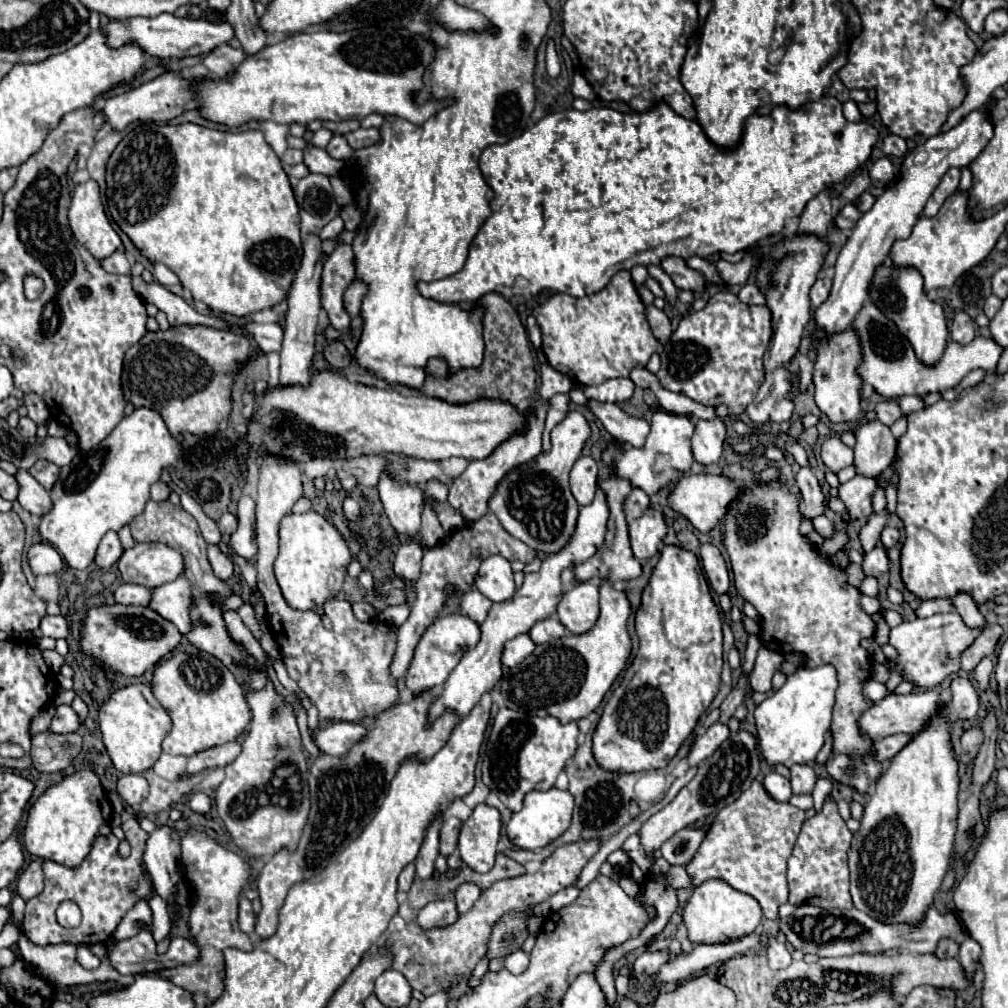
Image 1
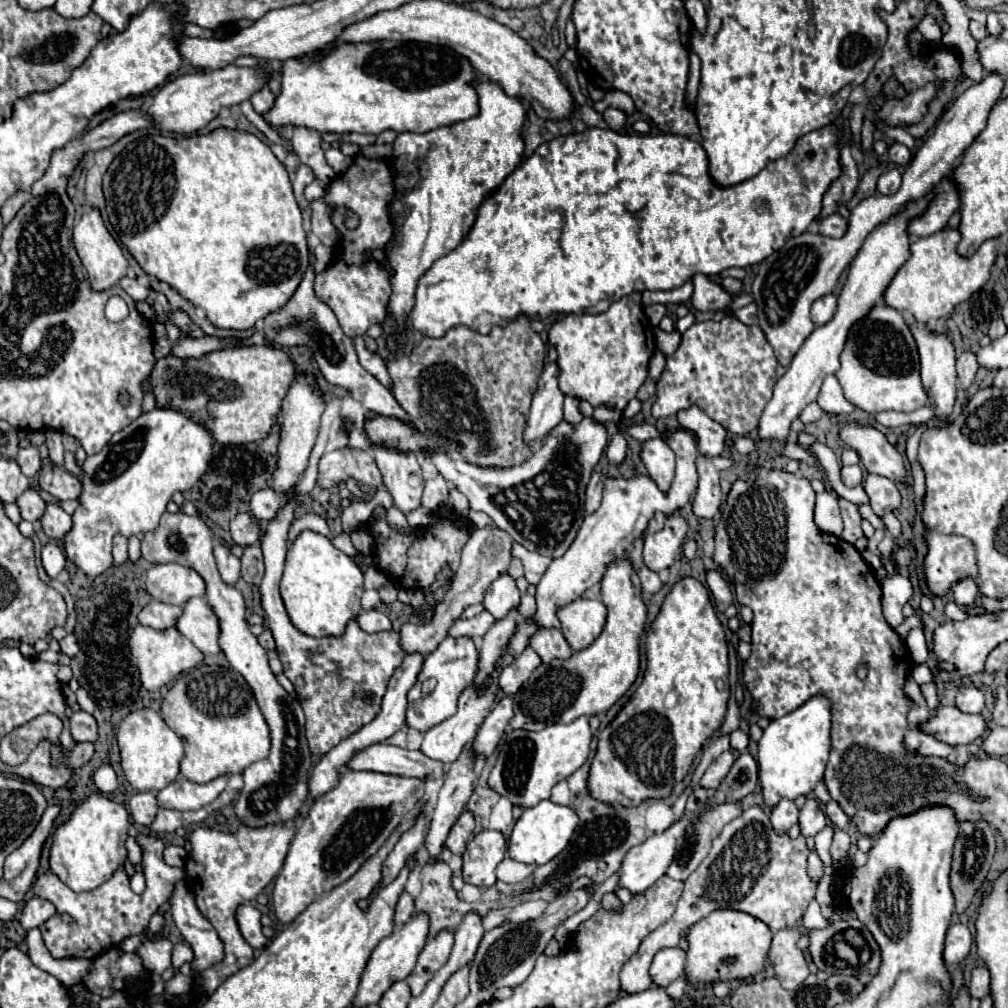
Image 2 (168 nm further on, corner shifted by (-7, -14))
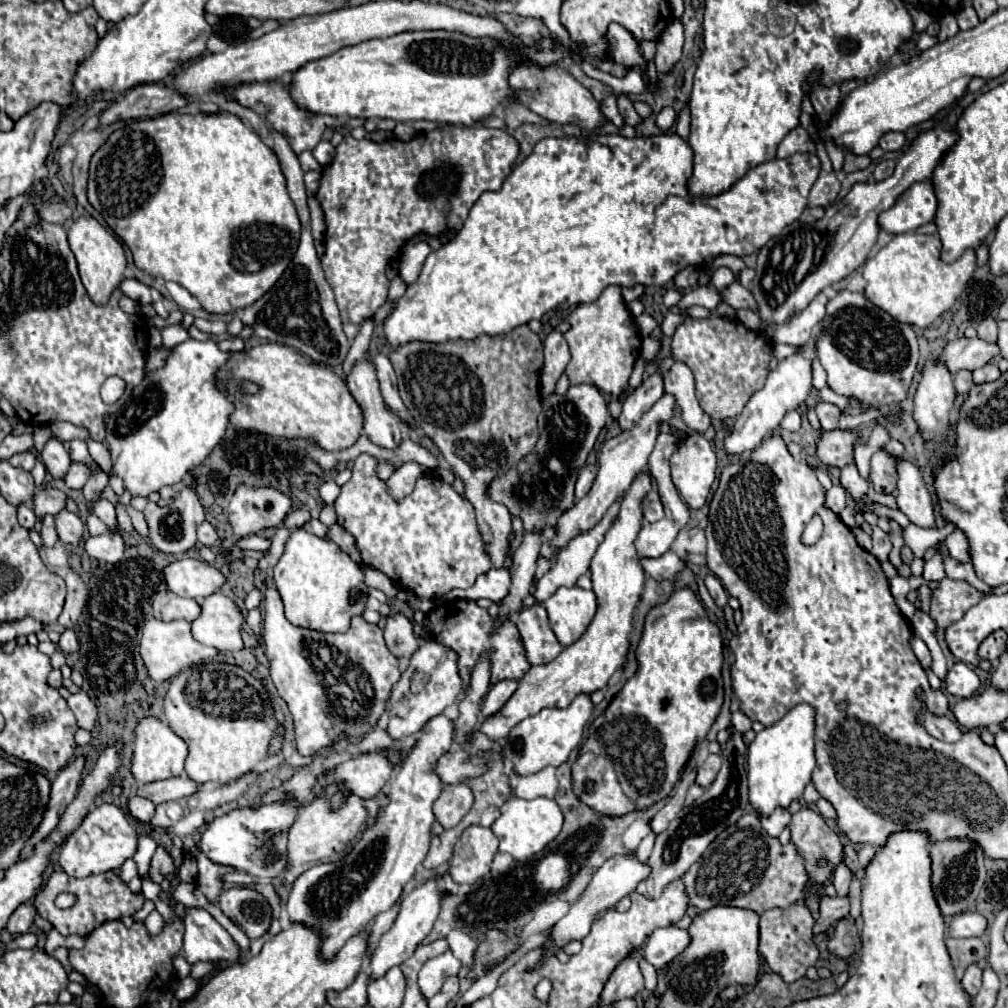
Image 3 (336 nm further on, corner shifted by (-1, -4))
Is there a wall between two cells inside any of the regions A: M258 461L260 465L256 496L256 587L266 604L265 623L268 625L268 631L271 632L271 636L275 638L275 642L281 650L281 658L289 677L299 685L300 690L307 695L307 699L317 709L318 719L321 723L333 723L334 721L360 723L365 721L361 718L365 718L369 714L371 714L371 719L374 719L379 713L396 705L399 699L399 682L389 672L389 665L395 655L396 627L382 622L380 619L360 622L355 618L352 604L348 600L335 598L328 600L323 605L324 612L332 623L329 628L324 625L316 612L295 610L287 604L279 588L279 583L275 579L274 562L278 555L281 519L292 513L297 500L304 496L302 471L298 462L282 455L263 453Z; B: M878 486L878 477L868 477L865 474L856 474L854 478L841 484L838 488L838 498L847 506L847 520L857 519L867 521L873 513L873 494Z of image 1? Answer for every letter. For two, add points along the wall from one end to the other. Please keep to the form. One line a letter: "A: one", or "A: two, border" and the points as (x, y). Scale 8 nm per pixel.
A: one
B: one

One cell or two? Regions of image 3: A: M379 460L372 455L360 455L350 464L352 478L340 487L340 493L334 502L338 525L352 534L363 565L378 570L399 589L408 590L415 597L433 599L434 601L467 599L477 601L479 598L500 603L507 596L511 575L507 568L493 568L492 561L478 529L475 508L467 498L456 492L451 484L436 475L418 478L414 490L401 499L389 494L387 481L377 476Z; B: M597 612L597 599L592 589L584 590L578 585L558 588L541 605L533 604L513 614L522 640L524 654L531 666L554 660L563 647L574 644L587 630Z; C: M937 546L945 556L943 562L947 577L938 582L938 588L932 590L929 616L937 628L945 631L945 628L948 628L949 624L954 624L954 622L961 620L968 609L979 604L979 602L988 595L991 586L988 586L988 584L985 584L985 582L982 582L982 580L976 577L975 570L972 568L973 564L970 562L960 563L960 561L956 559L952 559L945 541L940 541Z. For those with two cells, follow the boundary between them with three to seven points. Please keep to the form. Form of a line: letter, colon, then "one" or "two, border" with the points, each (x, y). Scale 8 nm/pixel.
A: two, border (492, 568), (481, 573), (470, 587), (466, 589), (453, 589), (447, 595), (448, 597)
B: two, border (542, 604), (547, 615), (549, 627), (562, 647)
C: two, border (947, 577), (965, 579), (974, 587), (987, 594)

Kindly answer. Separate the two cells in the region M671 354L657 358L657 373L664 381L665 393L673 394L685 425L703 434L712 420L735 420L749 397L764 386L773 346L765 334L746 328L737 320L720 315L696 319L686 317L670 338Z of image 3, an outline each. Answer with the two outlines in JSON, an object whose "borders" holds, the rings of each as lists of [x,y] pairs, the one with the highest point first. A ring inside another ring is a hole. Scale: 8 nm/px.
{"borders":[[[[716,314],[705,319],[686,317],[670,340],[672,356],[692,370],[696,397],[711,420],[735,420],[749,397],[765,384],[773,346],[762,330],[754,332],[737,320]]],[[[672,354],[657,358],[657,373],[664,381],[665,393],[673,394],[677,408],[682,414],[685,425],[695,433],[703,434],[711,425],[711,418],[700,407],[695,392],[695,377],[684,362]]]]}

